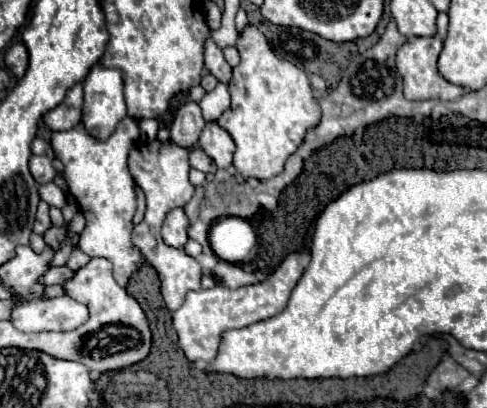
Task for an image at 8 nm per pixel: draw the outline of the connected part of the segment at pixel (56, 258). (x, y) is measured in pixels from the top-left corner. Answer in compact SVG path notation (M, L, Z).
M65 241L63 243L63 249L61 251L57 251L55 255L53 255L53 259L51 259L51 267L61 267L61 265L65 265L65 261L67 261L67 257L69 257L69 253L71 253L71 243L69 241Z

